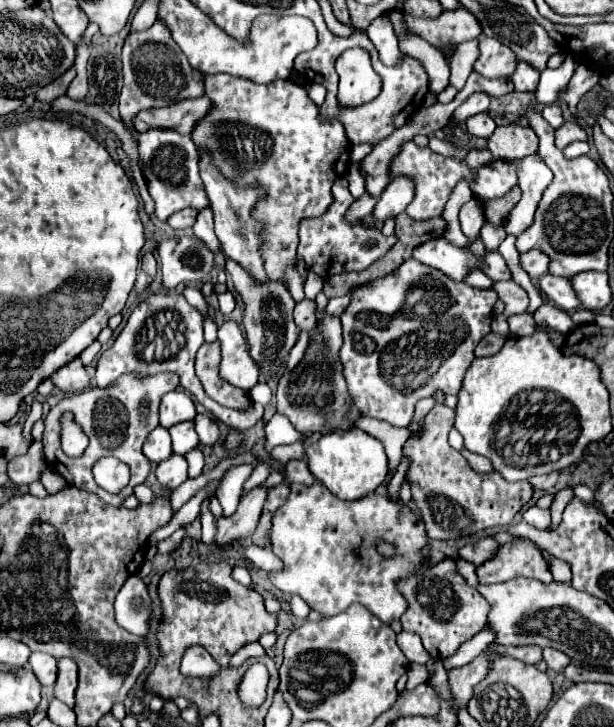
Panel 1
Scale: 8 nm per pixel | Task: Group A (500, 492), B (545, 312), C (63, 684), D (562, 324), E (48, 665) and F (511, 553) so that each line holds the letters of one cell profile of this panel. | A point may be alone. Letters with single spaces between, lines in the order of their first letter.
A
B D
C
E
F

